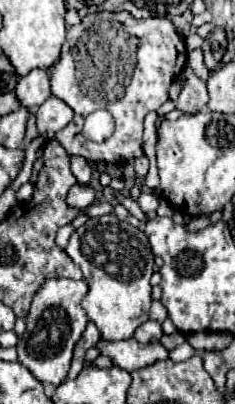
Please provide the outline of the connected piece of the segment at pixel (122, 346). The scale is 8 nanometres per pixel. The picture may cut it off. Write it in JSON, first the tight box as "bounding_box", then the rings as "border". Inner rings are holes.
{"bounding_box":[97,338,169,372],"border":[[[99,338],[97,348],[103,356],[109,356],[115,366],[133,372],[139,368],[145,368],[149,364],[155,364],[159,360],[165,360],[169,352],[159,344],[139,344],[135,338],[131,340],[111,340],[111,348],[107,340]]]}

